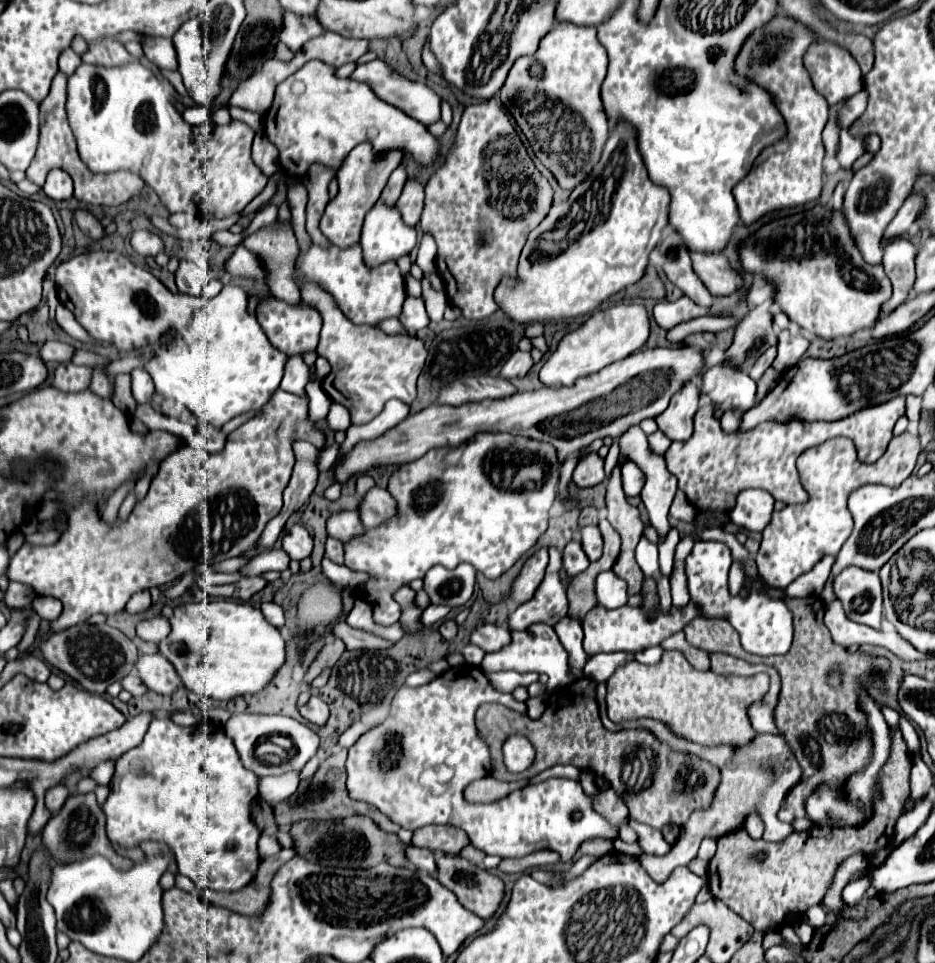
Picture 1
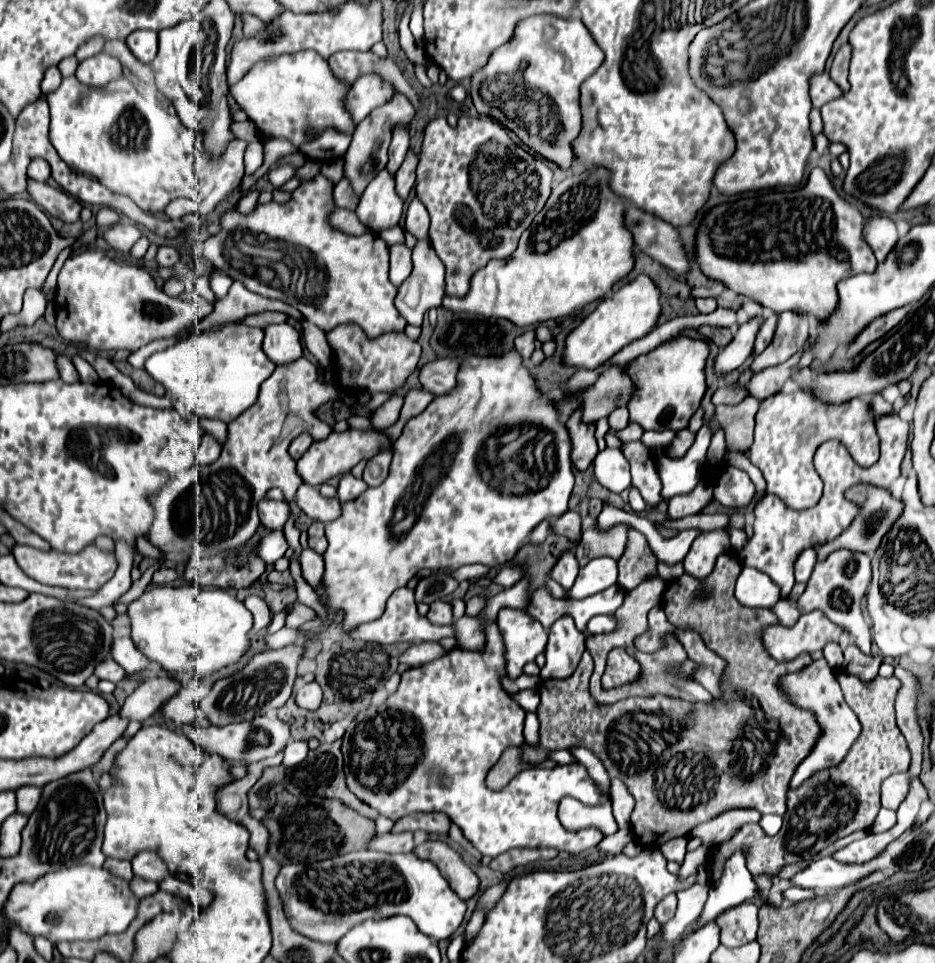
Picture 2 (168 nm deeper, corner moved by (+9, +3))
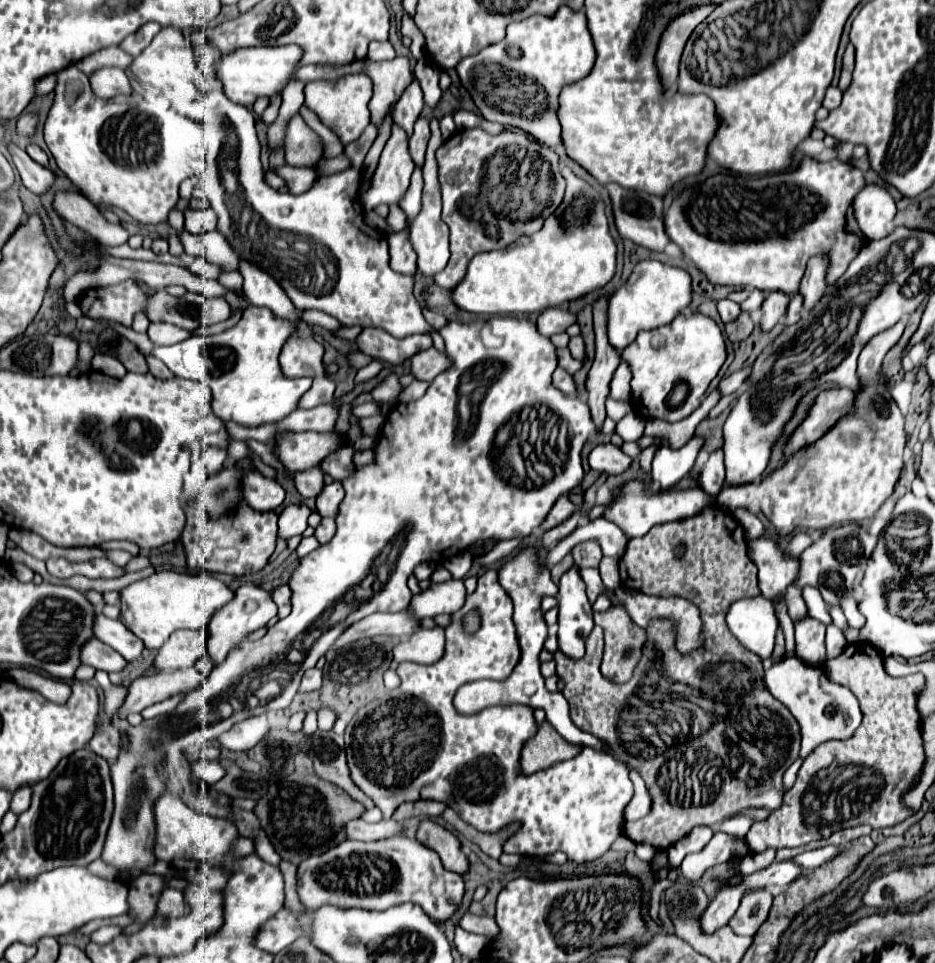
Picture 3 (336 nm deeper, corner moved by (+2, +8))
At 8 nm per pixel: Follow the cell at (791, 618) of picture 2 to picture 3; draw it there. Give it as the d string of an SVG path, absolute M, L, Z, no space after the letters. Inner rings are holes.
M812 616L800 618L794 624L796 655L806 664L822 666L826 662L824 650L824 624L814 620Z

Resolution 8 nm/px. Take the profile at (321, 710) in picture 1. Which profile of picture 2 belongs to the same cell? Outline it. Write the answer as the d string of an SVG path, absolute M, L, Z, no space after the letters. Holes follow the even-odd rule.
M311 681L311 683L305 683L297 689L297 705L303 707L303 709L309 709L309 711L315 711L319 705L321 705L321 687Z

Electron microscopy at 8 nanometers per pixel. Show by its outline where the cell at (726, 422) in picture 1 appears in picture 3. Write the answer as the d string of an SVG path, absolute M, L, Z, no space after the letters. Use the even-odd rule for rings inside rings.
M694 436L678 450L670 446L658 448L652 460L652 480L658 482L664 490L676 486L694 468L696 456L702 446L704 446L704 438Z

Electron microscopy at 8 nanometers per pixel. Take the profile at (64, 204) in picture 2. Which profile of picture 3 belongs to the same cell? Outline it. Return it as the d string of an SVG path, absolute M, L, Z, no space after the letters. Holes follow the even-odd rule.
M8 146L8 150L10 150L10 156L12 156L14 166L18 168L18 174L20 174L20 178L22 178L22 184L24 184L30 192L42 196L42 194L46 194L48 190L52 190L52 186L54 186L54 182L56 182L56 174L54 174L50 168L44 168L44 166L36 164L36 162L26 154L26 150L22 150L22 148L18 148L18 146Z

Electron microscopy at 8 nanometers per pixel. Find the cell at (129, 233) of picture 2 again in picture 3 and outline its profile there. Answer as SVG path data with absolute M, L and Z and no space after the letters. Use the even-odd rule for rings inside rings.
M58 194L54 206L66 222L86 230L100 244L120 246L126 244L130 238L130 232L124 226L110 224L100 214L100 210L82 194Z

